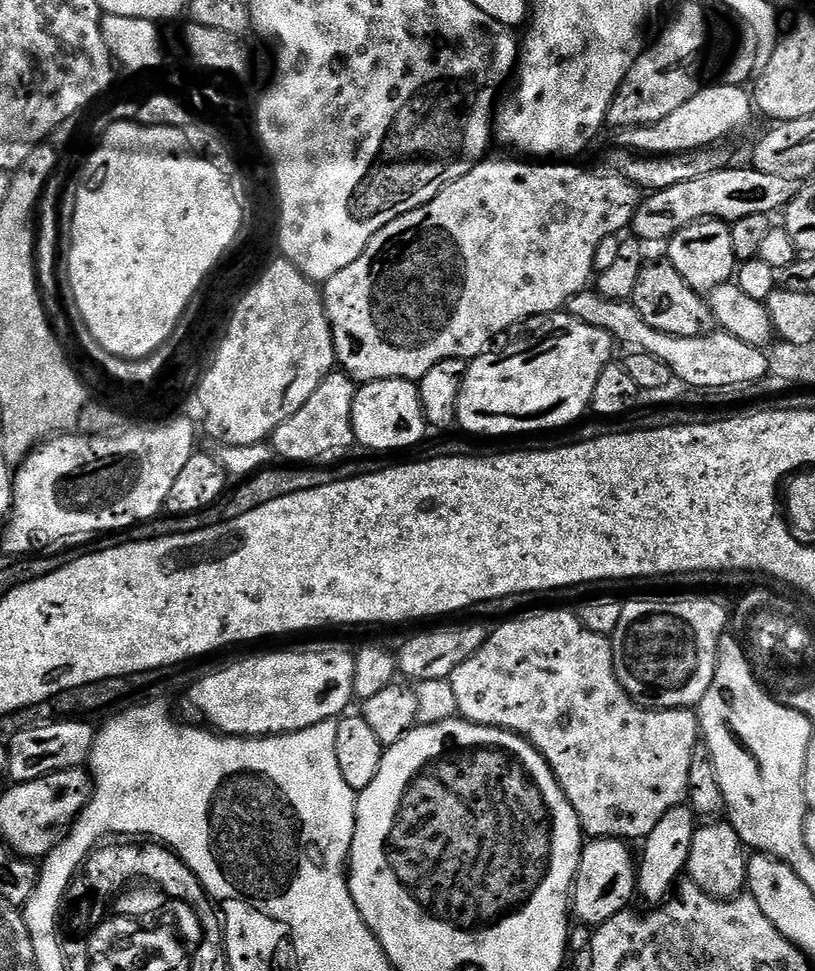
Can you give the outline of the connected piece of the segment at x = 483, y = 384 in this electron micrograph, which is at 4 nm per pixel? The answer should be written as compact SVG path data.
M561 310L549 312L547 316L530 317L511 336L512 340L503 341L501 352L489 350L468 364L464 385L458 394L456 424L476 436L520 436L523 432L552 432L567 424L575 425L575 420L584 411L589 411L598 374L613 363L612 335L606 330L598 330L598 326L586 326L586 322L578 322L578 318Z

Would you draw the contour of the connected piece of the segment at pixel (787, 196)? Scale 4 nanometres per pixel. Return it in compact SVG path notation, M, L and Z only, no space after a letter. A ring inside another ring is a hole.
M729 166L720 172L706 174L706 178L694 178L694 182L678 182L670 190L653 192L641 199L630 228L635 239L641 242L660 240L667 242L678 230L696 224L699 220L723 220L731 222L750 218L750 214L779 213L788 207L798 191L797 181L790 178L778 178L775 174L762 174L751 166L735 168Z

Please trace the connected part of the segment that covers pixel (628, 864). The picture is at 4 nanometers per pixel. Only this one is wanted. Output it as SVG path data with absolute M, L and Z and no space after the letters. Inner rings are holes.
M617 838L614 840L597 840L589 839L583 845L580 853L580 865L576 871L576 883L573 887L570 897L570 908L576 916L584 924L590 924L592 928L599 927L606 923L610 918L614 918L614 914L625 911L629 907L628 903L635 897L638 892L638 868L634 863L634 852L632 852L625 841Z

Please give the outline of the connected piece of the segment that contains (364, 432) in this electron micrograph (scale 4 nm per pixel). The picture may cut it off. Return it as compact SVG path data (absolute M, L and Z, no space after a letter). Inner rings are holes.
M370 380L356 389L352 407L352 429L356 444L365 444L376 452L400 452L412 448L424 432L429 431L424 421L424 411L420 401L419 387L410 380Z

